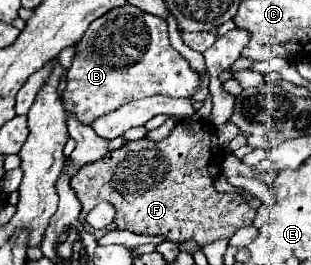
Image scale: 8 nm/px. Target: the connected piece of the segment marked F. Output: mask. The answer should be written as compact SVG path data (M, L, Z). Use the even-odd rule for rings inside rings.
M205 120L189 126L179 122L161 142L143 138L107 152L107 156L87 164L71 178L71 186L83 204L79 214L81 224L95 238L101 238L109 230L129 230L163 236L171 242L195 240L201 248L215 240L231 240L239 228L253 222L255 210L239 194L223 194L213 188L215 176L221 172L221 162L215 160L215 148L215 130ZM99 202L109 202L117 210L115 220L105 230L95 230L85 220Z

